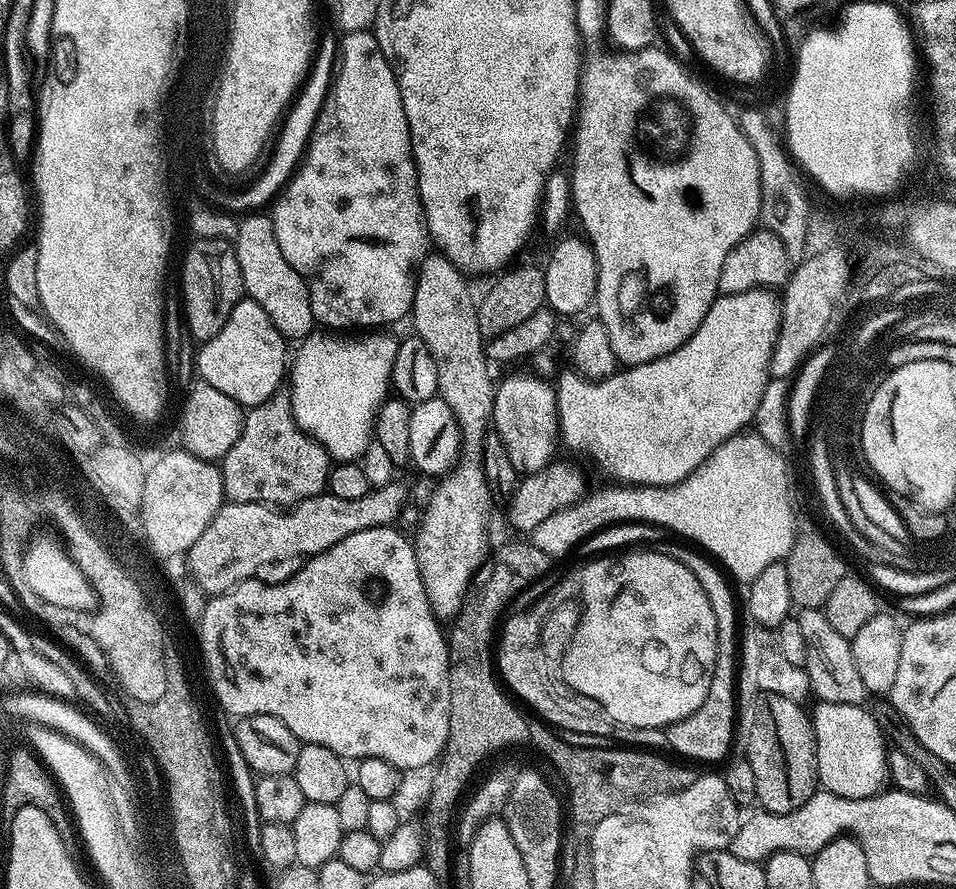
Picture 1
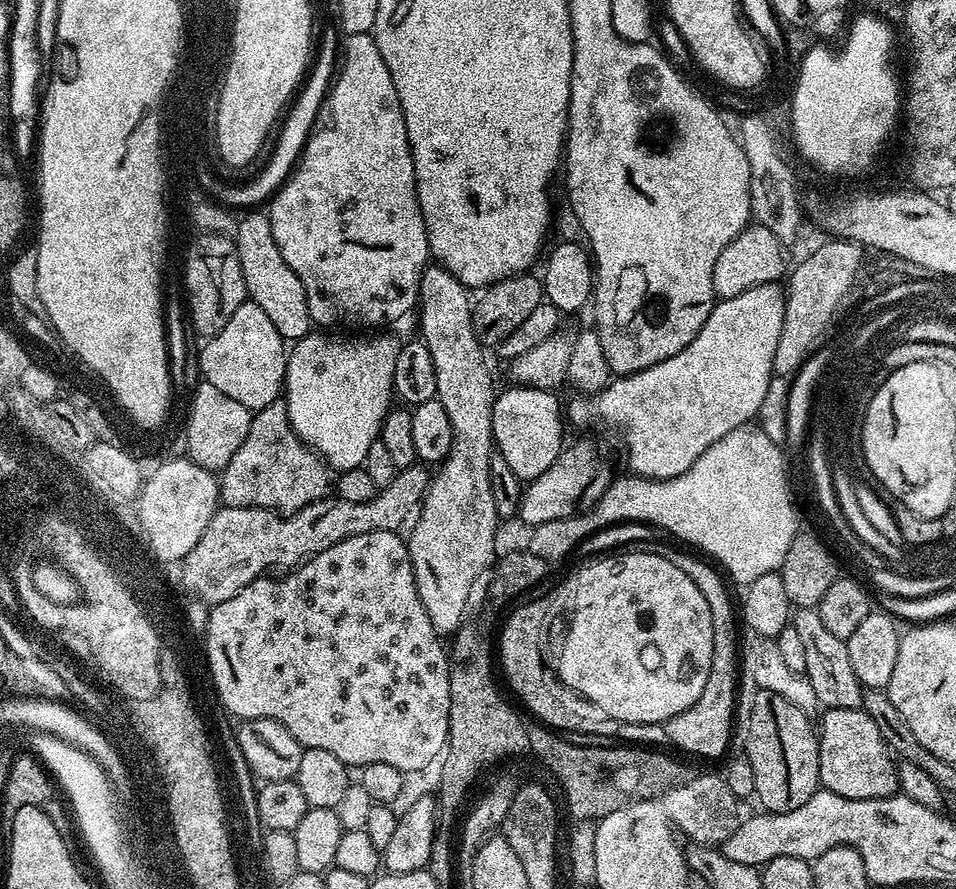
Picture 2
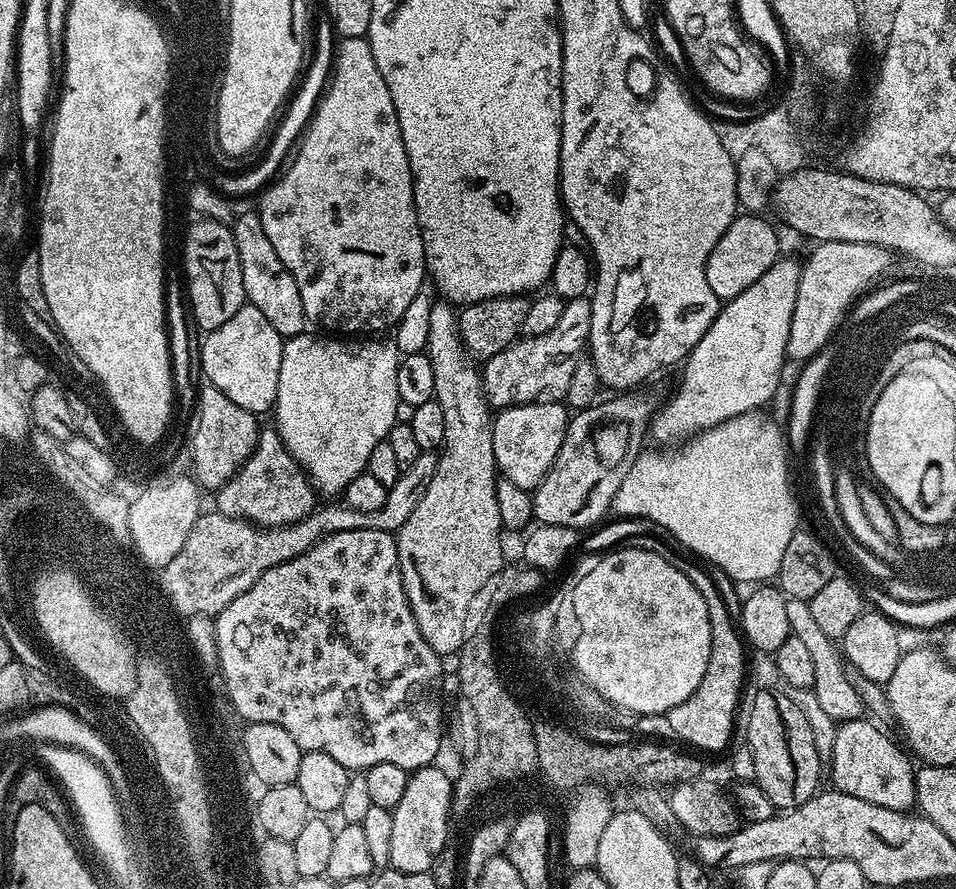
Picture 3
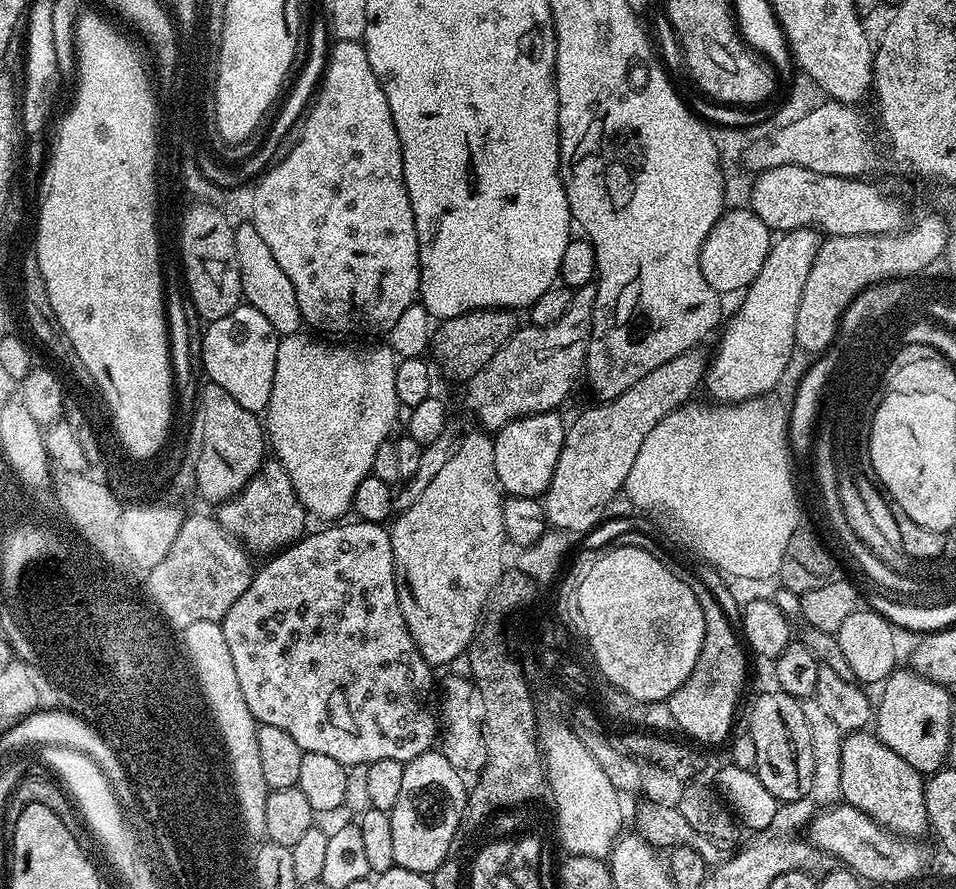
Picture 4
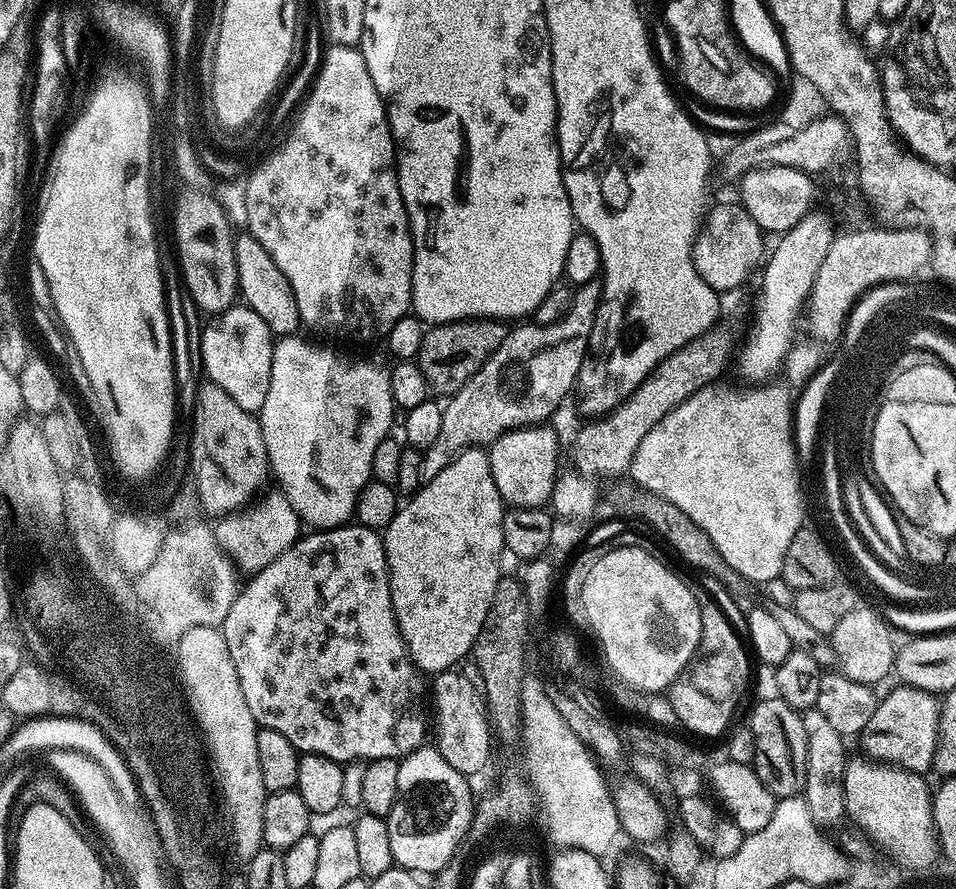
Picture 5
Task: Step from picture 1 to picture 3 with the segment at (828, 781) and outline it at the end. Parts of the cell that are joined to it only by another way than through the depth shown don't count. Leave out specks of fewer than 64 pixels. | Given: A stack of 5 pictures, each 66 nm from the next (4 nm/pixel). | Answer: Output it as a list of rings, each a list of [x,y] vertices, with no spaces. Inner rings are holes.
[[[861,718],[845,720],[837,727],[830,761],[830,784],[842,794],[854,795],[874,806],[907,813],[916,802],[916,768],[908,761],[909,753],[903,747],[896,748],[895,742],[879,726],[871,719]]]

